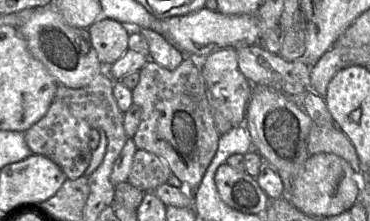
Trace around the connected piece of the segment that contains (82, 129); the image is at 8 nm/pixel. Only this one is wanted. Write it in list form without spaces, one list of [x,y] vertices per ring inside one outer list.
[[[53,100],[47,113],[23,133],[24,140],[33,154],[47,157],[57,164],[67,179],[77,179],[84,175],[90,162],[92,150],[88,145],[91,127],[82,119],[72,115],[60,100]]]

